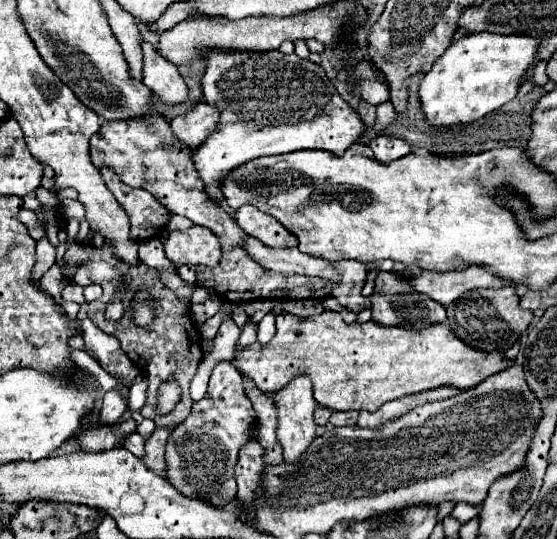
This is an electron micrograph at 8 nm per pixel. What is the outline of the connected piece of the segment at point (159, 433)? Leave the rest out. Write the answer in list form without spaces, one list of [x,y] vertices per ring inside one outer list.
[[[155,427],[155,431],[145,439],[145,455],[143,463],[155,473],[165,477],[167,475],[167,463],[165,463],[165,447],[167,439],[175,427]]]

